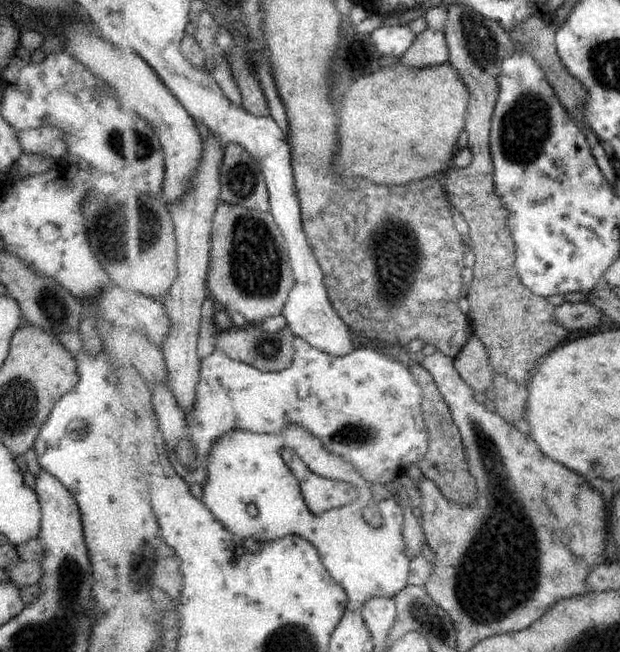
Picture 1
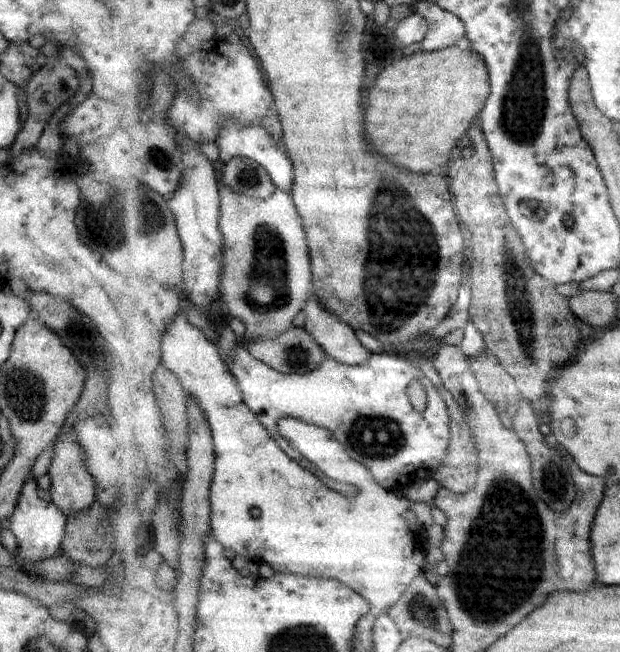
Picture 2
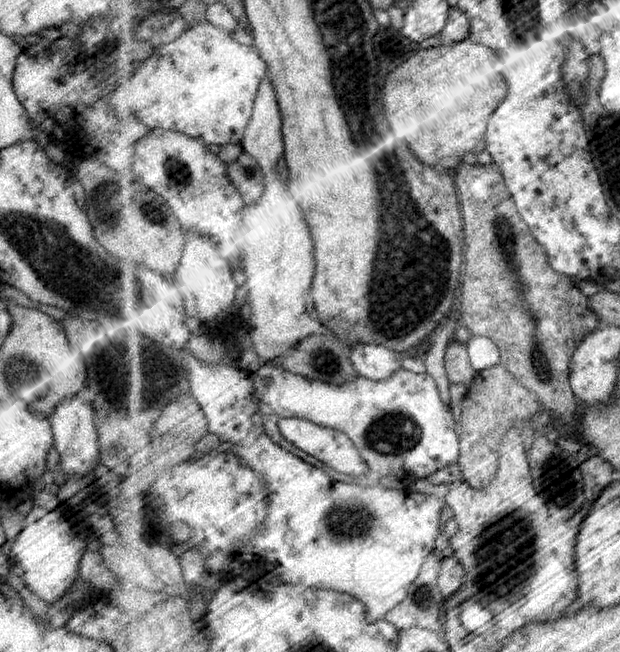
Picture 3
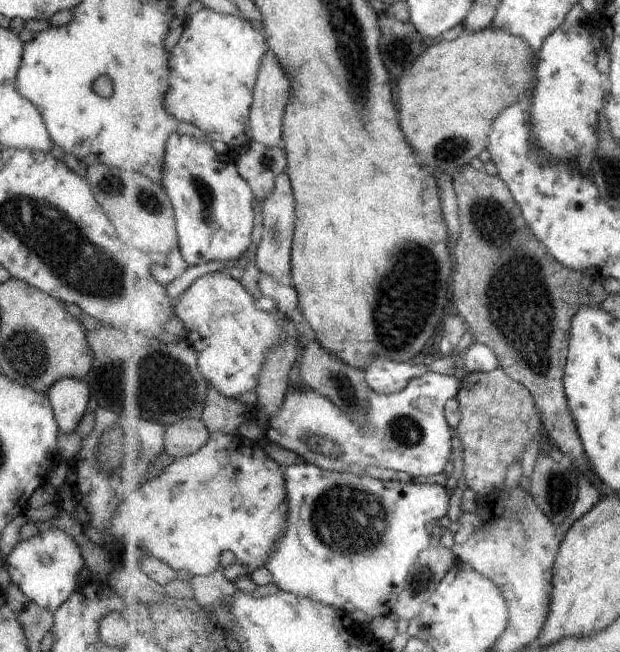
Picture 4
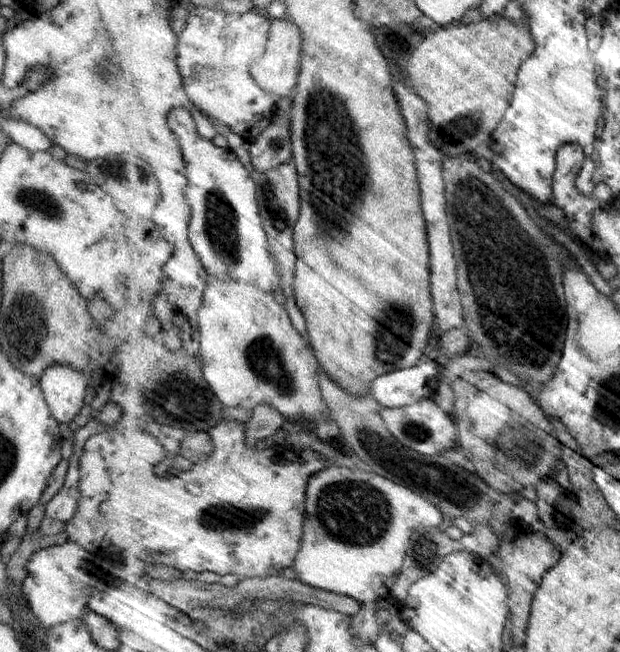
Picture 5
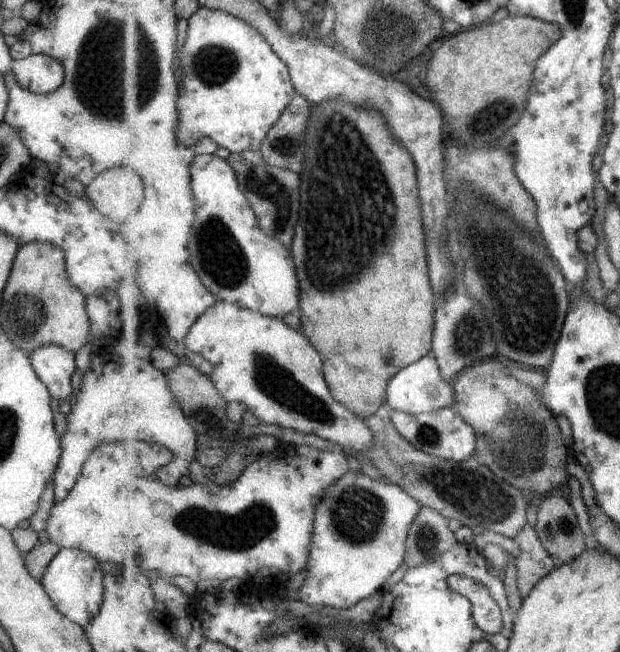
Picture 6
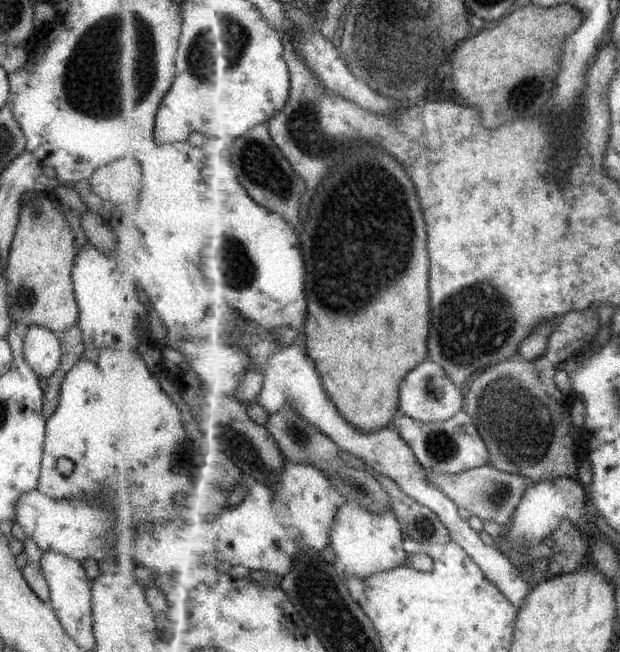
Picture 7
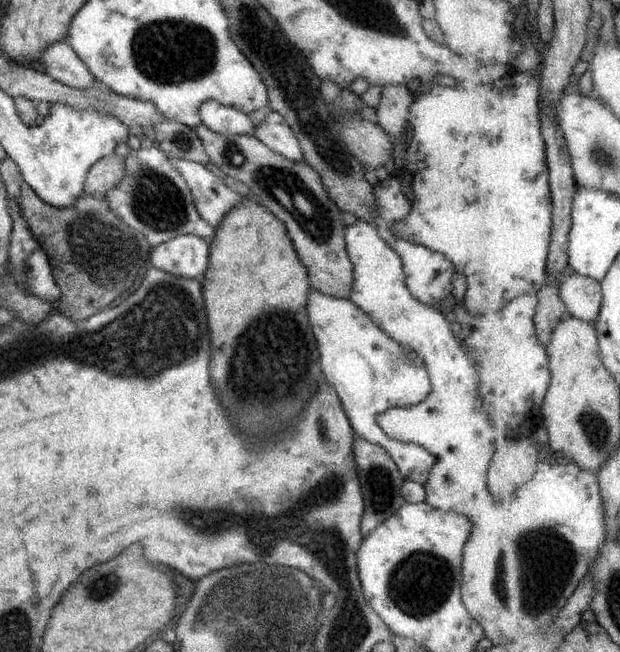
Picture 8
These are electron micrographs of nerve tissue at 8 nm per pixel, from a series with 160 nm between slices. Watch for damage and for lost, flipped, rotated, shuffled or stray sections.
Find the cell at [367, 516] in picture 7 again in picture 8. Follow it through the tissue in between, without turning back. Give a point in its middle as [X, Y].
[224, 119]

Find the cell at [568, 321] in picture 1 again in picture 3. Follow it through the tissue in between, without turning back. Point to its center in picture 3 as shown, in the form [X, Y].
[612, 309]

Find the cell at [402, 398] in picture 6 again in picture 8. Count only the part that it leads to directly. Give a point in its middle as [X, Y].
[185, 255]

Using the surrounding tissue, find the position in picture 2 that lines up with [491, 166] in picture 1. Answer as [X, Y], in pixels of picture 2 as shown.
[485, 159]

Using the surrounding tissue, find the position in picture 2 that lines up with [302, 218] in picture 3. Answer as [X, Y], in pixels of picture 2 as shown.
[299, 221]

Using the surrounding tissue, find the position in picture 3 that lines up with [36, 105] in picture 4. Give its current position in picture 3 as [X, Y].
[32, 107]

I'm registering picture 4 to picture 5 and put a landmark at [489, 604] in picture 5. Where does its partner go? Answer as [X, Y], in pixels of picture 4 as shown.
[488, 604]

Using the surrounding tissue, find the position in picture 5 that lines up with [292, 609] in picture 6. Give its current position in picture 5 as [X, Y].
[298, 597]

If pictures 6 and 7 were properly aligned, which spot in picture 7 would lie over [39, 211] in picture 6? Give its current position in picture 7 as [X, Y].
[37, 206]

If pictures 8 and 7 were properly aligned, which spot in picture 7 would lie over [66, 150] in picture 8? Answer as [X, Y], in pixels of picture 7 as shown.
[538, 515]

